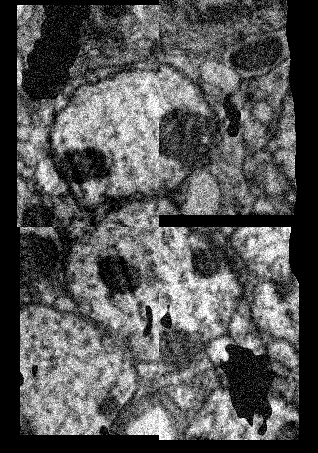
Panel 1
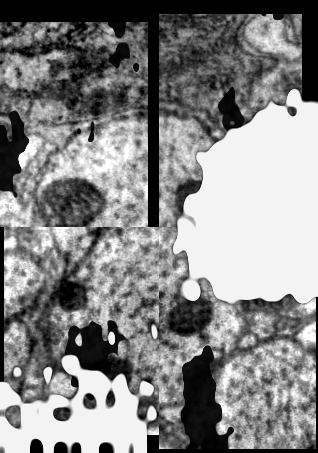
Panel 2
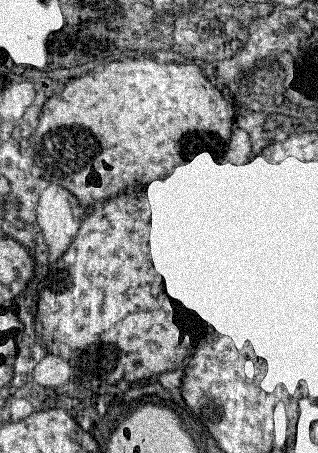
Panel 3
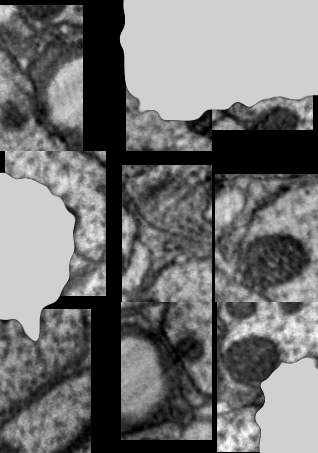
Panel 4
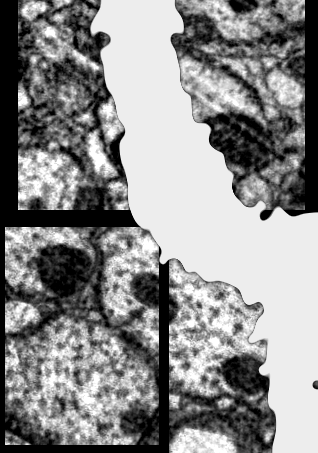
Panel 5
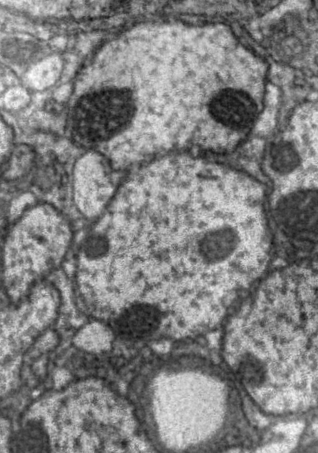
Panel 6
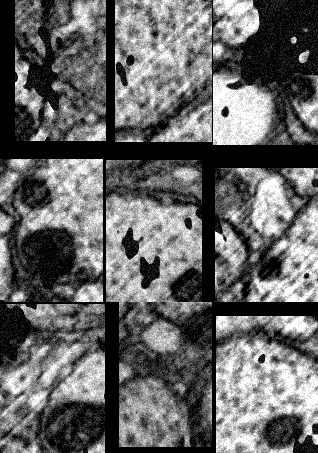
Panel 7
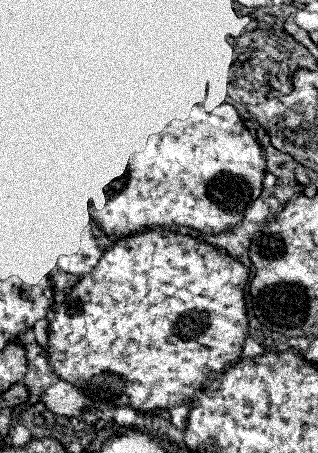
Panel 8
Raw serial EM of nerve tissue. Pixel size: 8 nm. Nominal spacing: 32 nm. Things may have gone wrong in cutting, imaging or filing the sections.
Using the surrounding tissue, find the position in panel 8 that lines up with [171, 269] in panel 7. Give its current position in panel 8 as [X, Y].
[204, 167]

